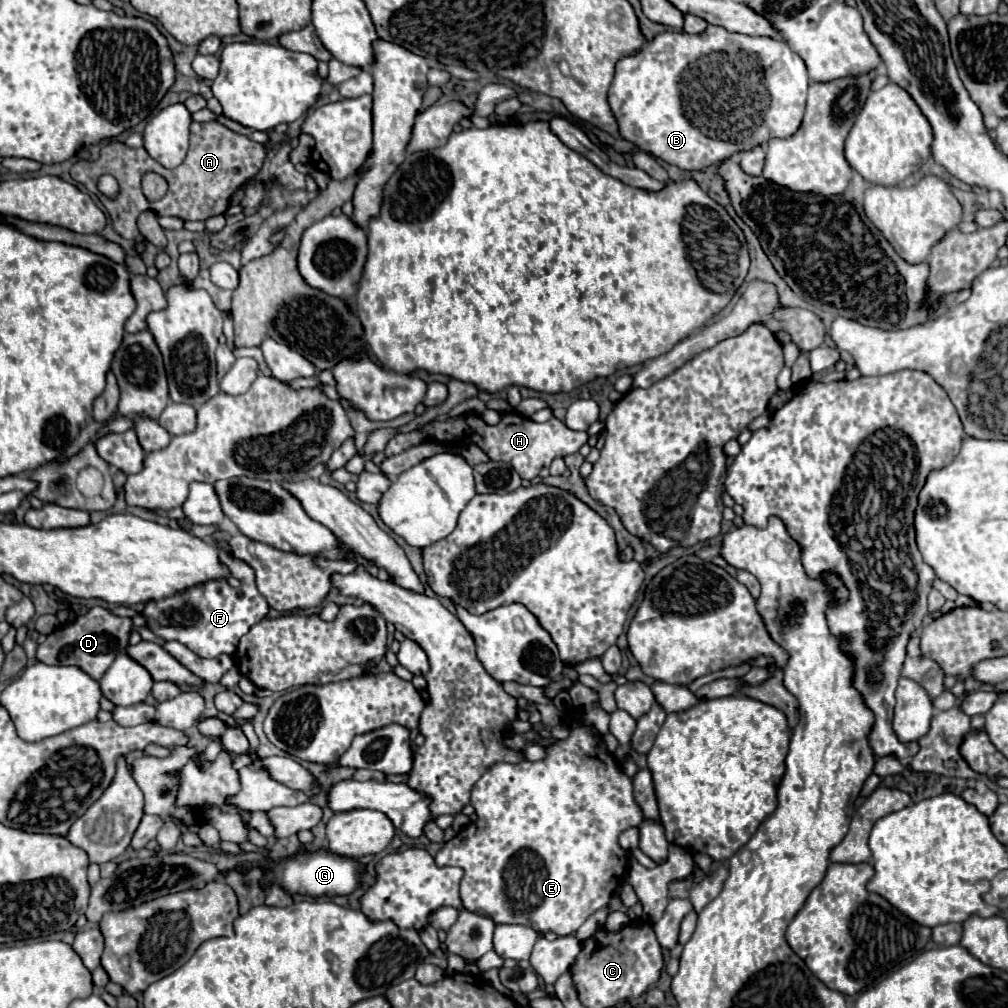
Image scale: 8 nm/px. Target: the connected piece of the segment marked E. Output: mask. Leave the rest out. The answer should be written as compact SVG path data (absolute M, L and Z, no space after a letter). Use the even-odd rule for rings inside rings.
M572 710L568 714L568 726L572 728L572 734L566 740L558 740L554 746L548 746L548 756L544 760L540 760L540 762L528 760L528 762L520 762L520 764L500 762L500 764L494 764L492 768L488 768L488 772L474 784L472 798L470 798L470 804L474 806L478 820L472 822L470 826L466 826L464 830L460 830L450 842L446 842L434 858L438 866L458 866L464 870L464 878L460 882L460 898L464 902L464 908L470 912L476 912L480 916L488 916L496 924L522 924L522 926L534 928L538 934L546 934L546 932L554 932L558 936L576 934L576 930L584 924L584 920L588 916L592 916L596 910L608 906L610 898L614 896L614 892L618 890L618 886L626 874L628 852L620 848L618 836L626 828L638 826L644 818L644 814L640 812L640 806L636 804L634 794L632 794L632 780L618 768L616 758L606 750L598 732L594 728L584 726L582 712Z

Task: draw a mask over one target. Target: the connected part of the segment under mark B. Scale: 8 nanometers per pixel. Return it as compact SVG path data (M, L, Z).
M710 24L702 34L666 30L642 44L636 54L620 58L608 90L608 104L624 140L680 170L702 172L730 160L738 152L766 144L770 138L792 136L804 116L808 82L804 60L786 42L744 36Z

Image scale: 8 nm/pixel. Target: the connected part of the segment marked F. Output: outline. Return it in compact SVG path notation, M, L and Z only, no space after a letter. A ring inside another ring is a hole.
M220 556L228 568L232 568L232 576L240 582L238 588L232 588L228 580L224 584L216 584L216 580L208 580L208 584L196 584L196 588L186 588L184 592L176 592L176 596L168 596L164 600L146 602L142 616L146 618L146 626L164 640L176 640L186 644L192 652L202 658L216 658L218 654L234 654L240 638L262 618L268 616L268 602L256 588L254 570L244 564L244 560L236 556Z

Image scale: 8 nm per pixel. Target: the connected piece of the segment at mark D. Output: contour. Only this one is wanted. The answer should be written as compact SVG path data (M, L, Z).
M94 606L88 614L78 616L74 622L70 622L64 628L58 628L52 632L46 642L38 646L36 658L44 664L60 664L60 666L78 666L94 680L100 680L102 674L108 670L108 666L114 662L118 652L124 652L128 646L132 622L130 618L120 618L110 614L108 610Z

